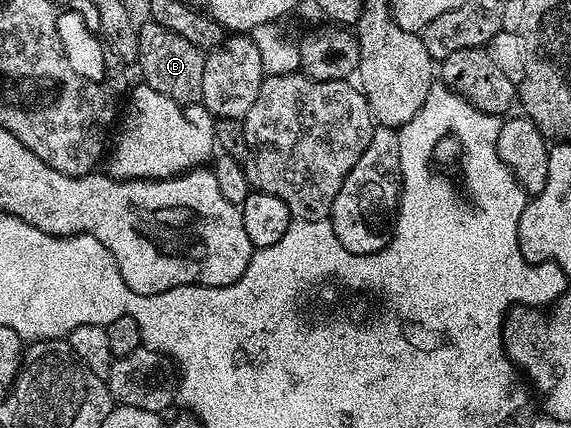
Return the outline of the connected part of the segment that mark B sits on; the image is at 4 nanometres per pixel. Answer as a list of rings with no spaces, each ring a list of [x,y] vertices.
[[[147,19],[139,25],[139,56],[137,66],[143,72],[142,80],[153,91],[169,95],[179,105],[198,105],[202,102],[202,84],[206,56],[204,50],[189,39],[181,39],[177,31],[169,31],[156,21]]]

